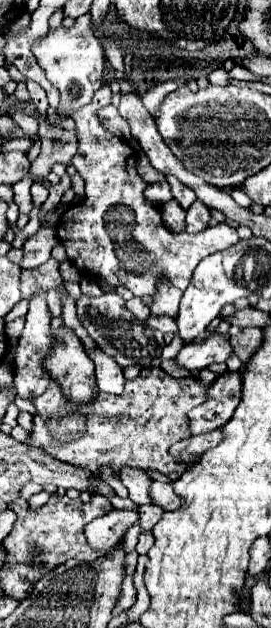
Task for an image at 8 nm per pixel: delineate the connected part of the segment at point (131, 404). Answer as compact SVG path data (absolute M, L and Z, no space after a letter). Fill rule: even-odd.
M159 365L155 367L143 367L139 377L135 377L133 381L125 383L125 391L121 395L107 395L107 393L99 393L97 399L85 407L79 407L75 403L63 401L65 397L61 395L57 385L51 385L41 397L33 399L35 407L37 407L37 415L33 419L33 431L31 431L31 439L27 441L33 447L41 447L47 453L51 453L55 459L65 461L69 465L81 467L91 471L93 475L101 475L101 467L111 467L113 475L119 477L123 467L133 467L133 469L153 469L159 471L167 477L171 477L173 481L179 479L183 475L183 471L187 471L187 463L175 463L175 459L171 459L171 445L177 443L179 439L187 439L191 437L189 431L189 419L187 413L189 409L197 407L199 403L203 403L207 397L207 387L201 387L197 377L191 379L176 379L165 373ZM105 411L119 411L119 415L105 415ZM79 417L85 417L85 431L79 435Z

